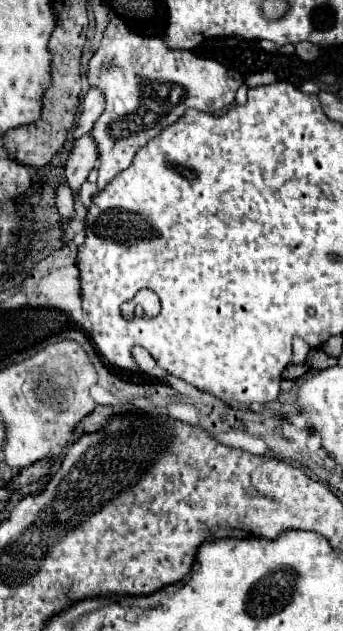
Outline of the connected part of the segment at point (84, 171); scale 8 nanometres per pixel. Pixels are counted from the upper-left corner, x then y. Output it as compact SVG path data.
M86 134L74 142L74 150L66 162L66 180L68 186L78 192L82 182L88 178L90 170L98 164L96 142L92 142L92 134Z

